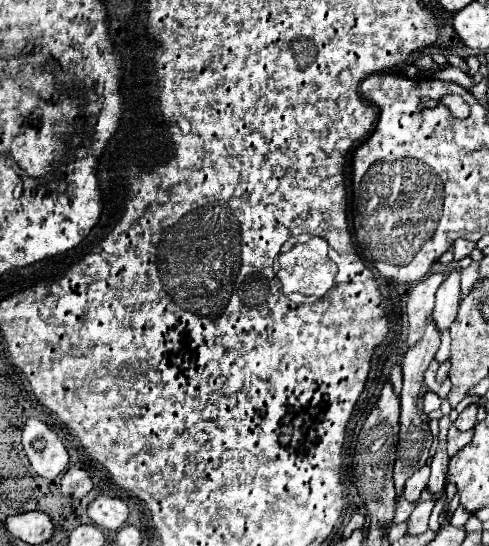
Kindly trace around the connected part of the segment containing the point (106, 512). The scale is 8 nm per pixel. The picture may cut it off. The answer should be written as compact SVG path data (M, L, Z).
M98 496L88 506L88 516L92 522L104 530L118 530L124 526L128 518L128 506L120 498L110 496Z

